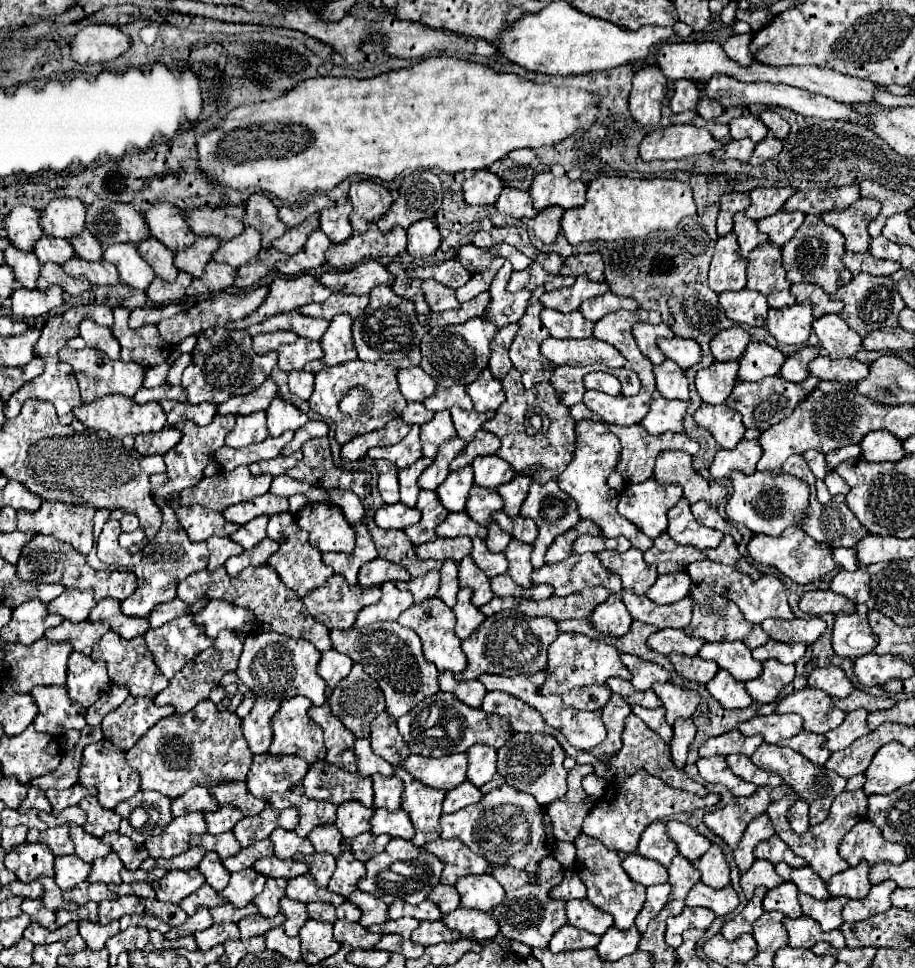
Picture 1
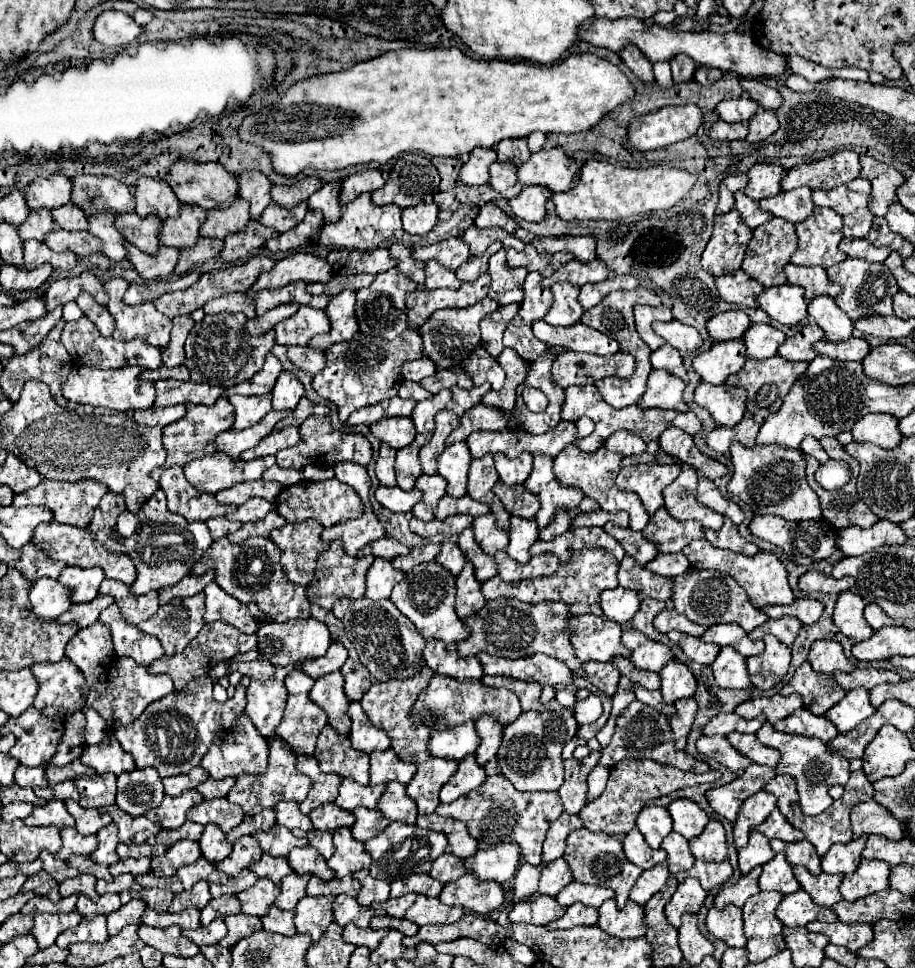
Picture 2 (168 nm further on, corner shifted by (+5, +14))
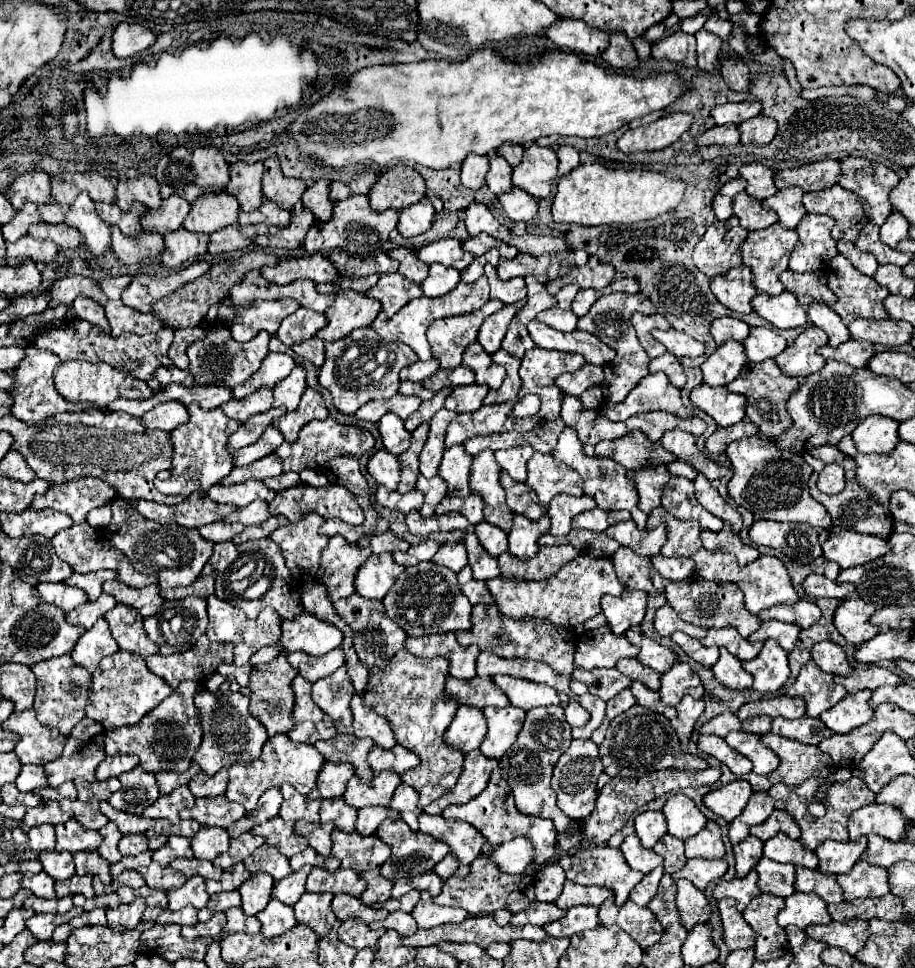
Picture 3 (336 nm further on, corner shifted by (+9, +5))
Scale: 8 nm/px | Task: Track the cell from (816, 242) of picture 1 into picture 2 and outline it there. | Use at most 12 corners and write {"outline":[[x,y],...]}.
{"outline":[[815,206],[795,224],[791,264],[829,268],[847,258],[841,216]]}

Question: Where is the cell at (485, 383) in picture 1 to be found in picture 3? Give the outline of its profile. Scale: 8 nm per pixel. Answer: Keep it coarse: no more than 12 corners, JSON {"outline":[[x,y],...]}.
{"outline":[[475,341],[463,353],[463,365],[477,383],[499,389],[505,369]]}

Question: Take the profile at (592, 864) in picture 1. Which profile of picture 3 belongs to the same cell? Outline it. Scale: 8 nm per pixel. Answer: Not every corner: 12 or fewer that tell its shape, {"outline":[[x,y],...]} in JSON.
{"outline":[[589,847],[559,865],[569,881],[601,885],[623,905],[643,879],[621,849]]}

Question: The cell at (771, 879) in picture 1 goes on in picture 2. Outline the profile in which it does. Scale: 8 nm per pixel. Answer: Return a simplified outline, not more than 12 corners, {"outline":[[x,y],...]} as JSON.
{"outline":[[757,830],[739,850],[739,870],[745,876],[767,864],[775,852]]}

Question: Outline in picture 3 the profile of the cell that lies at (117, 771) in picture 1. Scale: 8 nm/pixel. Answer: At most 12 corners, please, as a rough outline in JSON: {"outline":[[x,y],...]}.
{"outline":[[135,755],[107,757],[97,767],[97,779],[119,777],[139,763]]}

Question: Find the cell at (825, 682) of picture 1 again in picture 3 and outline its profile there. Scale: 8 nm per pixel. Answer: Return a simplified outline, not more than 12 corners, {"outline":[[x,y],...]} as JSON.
{"outline":[[833,641],[817,643],[813,661],[827,673],[851,675],[845,649]]}

